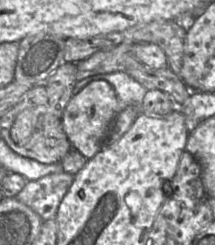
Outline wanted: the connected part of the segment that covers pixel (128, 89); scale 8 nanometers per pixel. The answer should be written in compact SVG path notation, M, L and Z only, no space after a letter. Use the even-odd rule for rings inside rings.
M112 72L92 76L92 81L104 80L114 89L121 110L133 106L141 108L147 89L125 72Z

